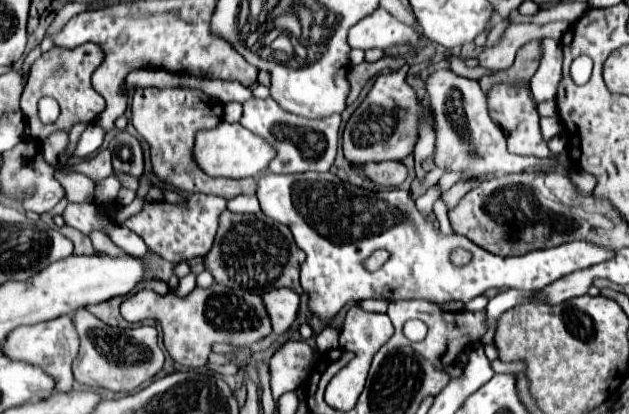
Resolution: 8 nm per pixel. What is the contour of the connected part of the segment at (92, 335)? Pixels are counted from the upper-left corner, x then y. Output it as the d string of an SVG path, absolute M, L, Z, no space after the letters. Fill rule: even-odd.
M88 309L72 313L72 323L80 337L80 353L72 363L72 371L74 379L86 387L104 387L126 393L152 379L164 365L164 353L158 347L156 327L114 329L96 319Z

